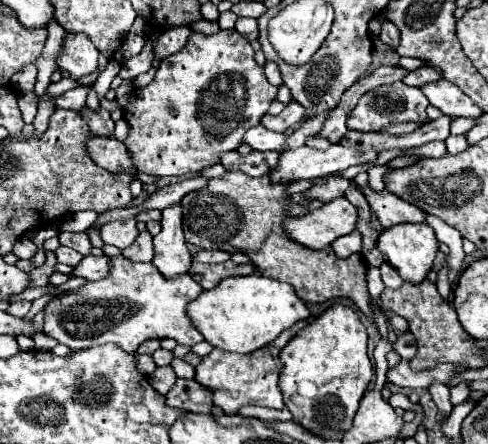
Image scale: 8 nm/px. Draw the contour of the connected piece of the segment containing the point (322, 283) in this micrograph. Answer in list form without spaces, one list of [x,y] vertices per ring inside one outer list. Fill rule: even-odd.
[[[231,171],[225,177],[213,177],[205,189],[199,189],[197,193],[189,193],[189,197],[185,197],[185,201],[181,201],[183,209],[185,209],[185,221],[183,221],[185,241],[193,243],[201,249],[219,249],[219,251],[227,251],[227,253],[241,251],[241,253],[249,255],[249,259],[259,267],[259,271],[265,277],[289,283],[295,289],[297,297],[305,303],[325,303],[325,301],[339,299],[339,297],[351,299],[357,305],[357,309],[375,325],[375,315],[373,315],[369,291],[367,291],[367,263],[363,263],[361,254],[354,253],[352,257],[341,259],[335,255],[335,251],[331,247],[321,250],[309,249],[297,241],[291,241],[291,237],[285,233],[285,229],[283,229],[285,219],[303,217],[309,213],[309,205],[291,203],[291,199],[287,197],[287,185],[289,185],[289,181],[273,183],[269,175],[253,179],[241,171]]]

